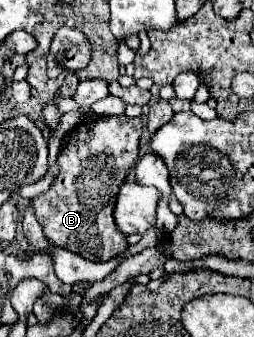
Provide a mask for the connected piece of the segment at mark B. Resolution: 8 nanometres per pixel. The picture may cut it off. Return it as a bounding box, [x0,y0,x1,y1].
[32,114,142,262]

